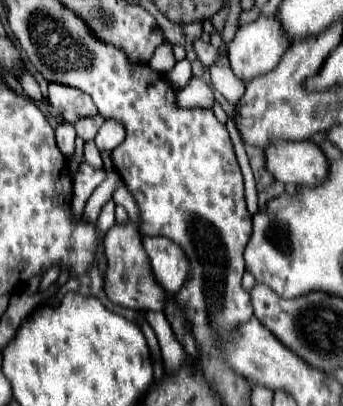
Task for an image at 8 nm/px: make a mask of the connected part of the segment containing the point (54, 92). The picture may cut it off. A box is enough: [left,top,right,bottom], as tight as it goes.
[49,84,97,122]

